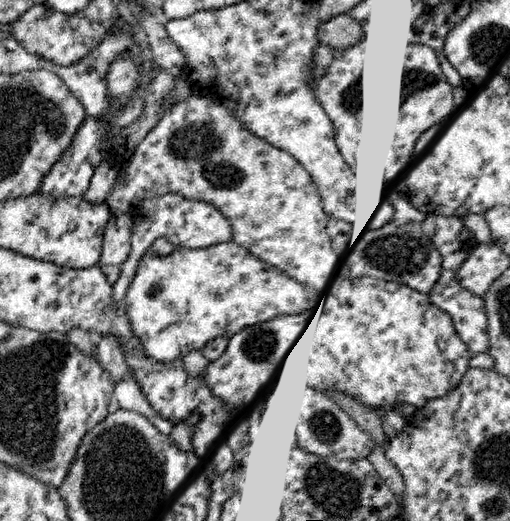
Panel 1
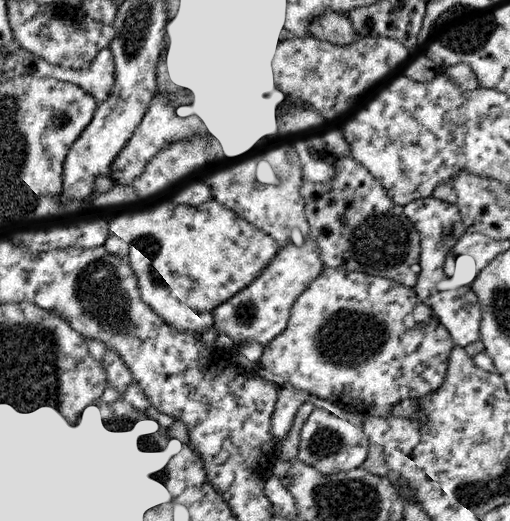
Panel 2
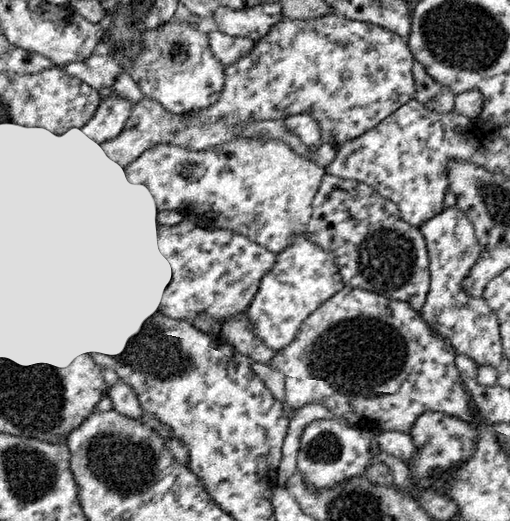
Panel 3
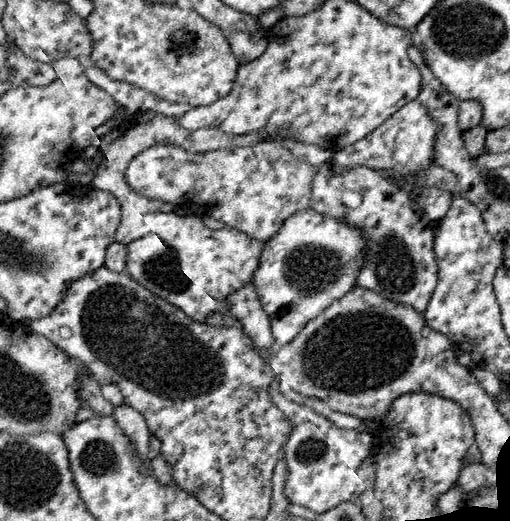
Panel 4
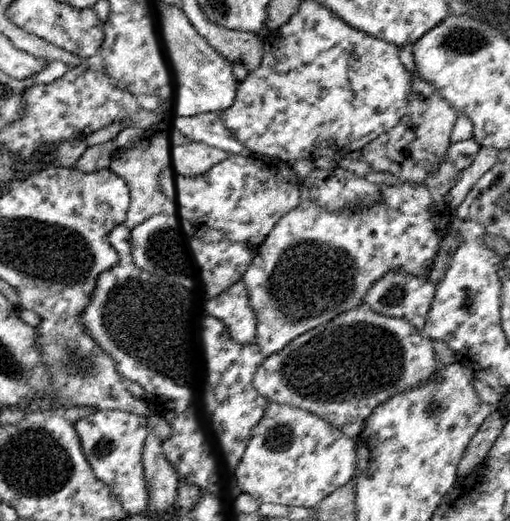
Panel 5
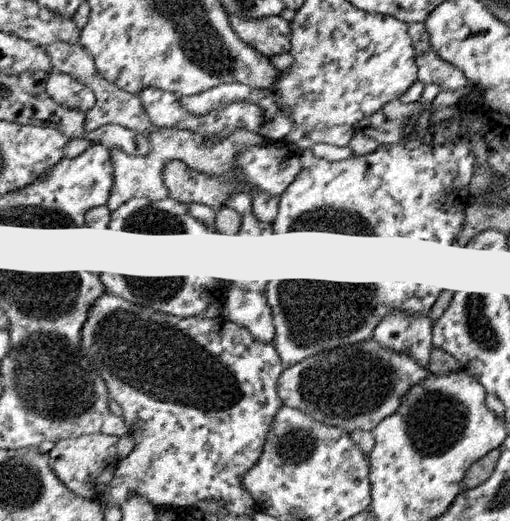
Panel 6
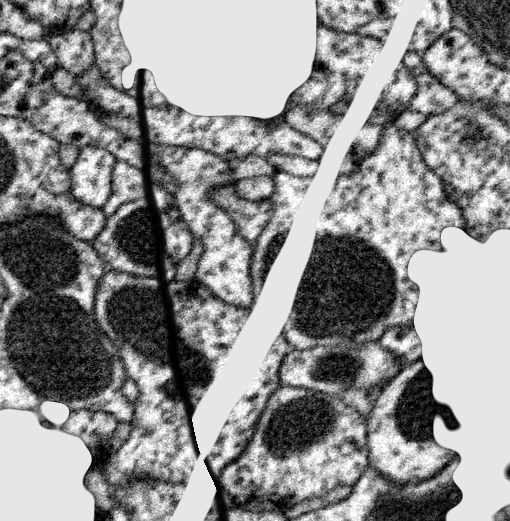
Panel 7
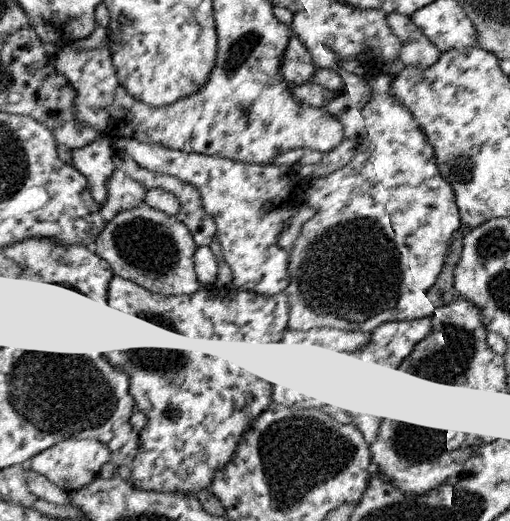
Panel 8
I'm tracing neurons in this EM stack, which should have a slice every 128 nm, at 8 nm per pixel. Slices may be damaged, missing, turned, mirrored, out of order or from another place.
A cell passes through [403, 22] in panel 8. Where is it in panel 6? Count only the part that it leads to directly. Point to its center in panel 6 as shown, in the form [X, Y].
[430, 70]

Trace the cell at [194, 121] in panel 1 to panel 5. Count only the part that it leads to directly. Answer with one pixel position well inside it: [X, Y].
[243, 197]

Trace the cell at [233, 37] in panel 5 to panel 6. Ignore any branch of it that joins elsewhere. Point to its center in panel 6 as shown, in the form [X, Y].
[271, 38]

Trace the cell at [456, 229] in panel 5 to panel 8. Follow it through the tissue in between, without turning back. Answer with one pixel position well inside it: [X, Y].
[493, 273]

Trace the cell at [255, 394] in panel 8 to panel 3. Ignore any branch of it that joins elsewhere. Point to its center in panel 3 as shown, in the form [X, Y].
[201, 387]

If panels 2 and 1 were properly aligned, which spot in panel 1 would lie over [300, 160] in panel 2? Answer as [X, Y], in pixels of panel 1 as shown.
[323, 194]

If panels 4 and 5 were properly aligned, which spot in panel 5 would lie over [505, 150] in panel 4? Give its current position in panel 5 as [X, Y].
[503, 160]

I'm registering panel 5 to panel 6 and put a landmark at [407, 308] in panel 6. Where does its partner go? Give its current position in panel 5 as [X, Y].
[401, 291]

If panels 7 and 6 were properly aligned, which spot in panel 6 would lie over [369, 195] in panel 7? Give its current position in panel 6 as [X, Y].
[373, 165]

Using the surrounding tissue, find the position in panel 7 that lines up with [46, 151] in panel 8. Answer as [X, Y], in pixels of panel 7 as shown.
[38, 151]

